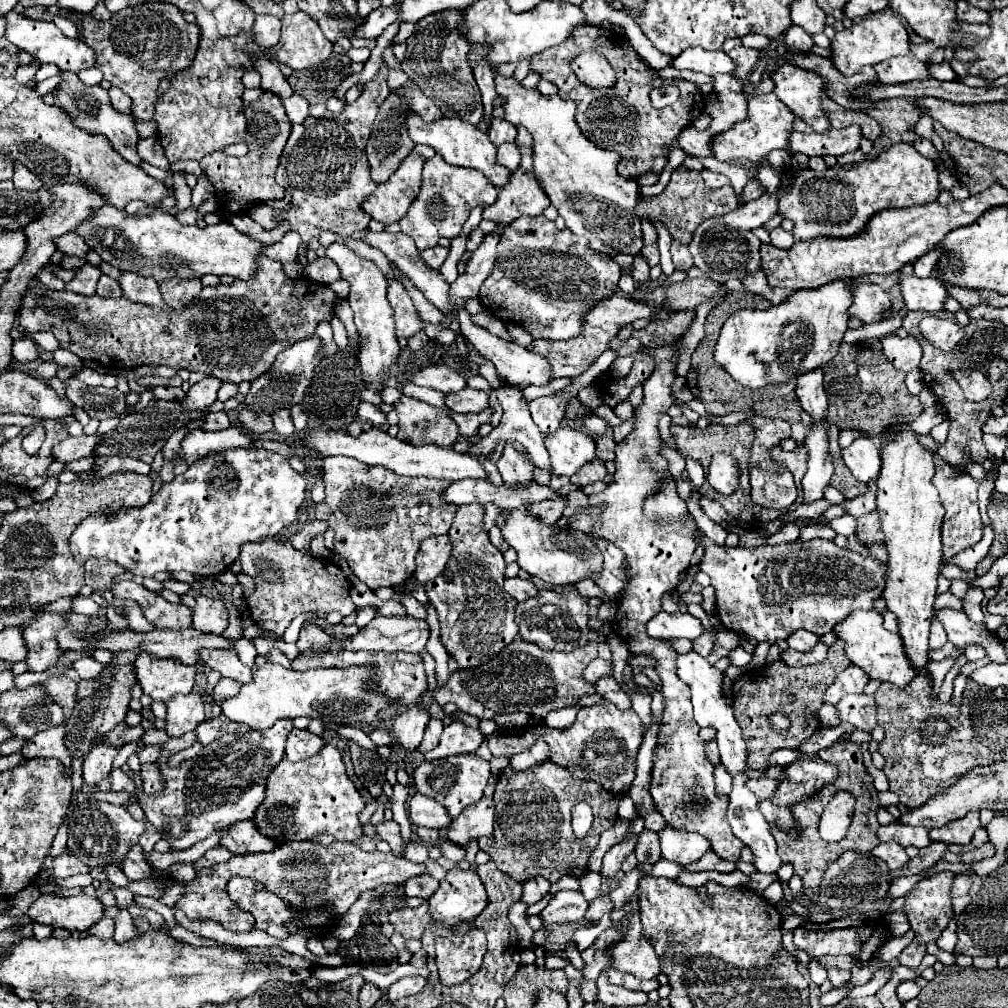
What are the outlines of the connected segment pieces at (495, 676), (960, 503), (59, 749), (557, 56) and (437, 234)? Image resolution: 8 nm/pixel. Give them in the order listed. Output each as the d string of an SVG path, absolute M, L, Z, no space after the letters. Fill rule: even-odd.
M520 637L514 639L514 643L506 645L494 659L490 659L488 663L482 663L482 667L470 667L470 671L466 669L456 669L454 673L450 673L448 681L434 691L434 699L438 705L446 705L446 703L454 703L460 711L470 713L478 719L494 719L500 713L512 713L512 711L524 711L528 715L534 717L544 717L546 713L554 711L554 709L562 709L568 705L574 705L576 699L580 699L580 705L594 705L600 701L600 695L594 689L594 683L586 683L582 679L582 671L586 669L586 665L596 659L598 643L589 642L584 647L578 647L570 653L558 653L558 651L546 651L542 647L538 647L536 643L526 643Z
M938 455L934 457L934 463L936 463L936 473L934 473L932 483L936 485L936 489L940 493L940 501L946 509L944 523L942 523L942 547L944 547L944 559L950 559L958 551L972 547L974 543L978 543L982 539L984 525L980 521L978 499L976 499L976 489L980 483L974 477L970 477L968 473L956 471L948 463L944 463Z
M63 708L64 723L60 727L54 729L46 729L40 731L38 735L34 735L22 749L22 755L30 755L30 757L56 757L63 765L64 775L68 780L72 779L72 759L70 753L66 751L64 745L66 721L71 717L73 709Z
M582 25L576 27L570 39L558 47L550 47L542 53L538 53L532 59L532 71L540 73L542 79L552 81L560 89L562 99L572 99L576 103L576 123L580 131L598 147L612 149L622 155L622 161L618 165L618 171L624 179L638 179L646 173L660 175L662 169L668 165L670 155L670 143L678 137L678 133L688 127L706 105L706 99L702 97L700 89L692 81L680 81L680 79L662 79L656 69L652 69L630 45L630 41L624 35L616 35L610 29L594 27L594 25ZM582 51L600 51L610 67L616 71L616 83L606 89L594 89L576 77L576 73L570 69L570 61L582 53ZM676 85L680 89L680 97L676 103L664 109L656 109L650 103L650 91L654 87L666 87Z
M434 155L432 159L426 159L422 189L410 205L410 211L400 219L400 229L412 237L419 251L434 247L440 237L460 235L470 211L474 207L488 207L494 203L494 199L498 199L498 189L490 187L490 181L486 181L480 171L452 167L440 155Z

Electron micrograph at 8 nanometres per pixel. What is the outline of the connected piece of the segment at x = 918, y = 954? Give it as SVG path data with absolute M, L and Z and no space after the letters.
M912 941L906 949L906 955L900 955L900 965L906 965L910 969L916 969L922 961L922 957L926 955L926 945L924 943L918 943L918 941Z

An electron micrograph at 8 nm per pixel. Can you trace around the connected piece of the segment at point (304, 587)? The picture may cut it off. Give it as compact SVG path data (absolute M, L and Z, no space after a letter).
M270 537L256 543L246 543L240 549L242 571L254 577L256 589L248 595L246 603L250 617L262 629L282 635L290 621L300 613L330 613L338 611L342 615L352 615L358 607L350 597L350 581L332 561L316 559L310 553L298 551L290 541L280 537Z

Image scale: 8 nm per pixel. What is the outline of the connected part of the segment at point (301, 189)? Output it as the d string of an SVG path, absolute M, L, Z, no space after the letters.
M384 65L380 73L370 83L364 85L362 95L354 103L346 105L340 115L334 115L328 111L320 119L308 117L302 125L292 127L290 139L282 151L280 165L276 169L276 181L280 187L292 191L292 205L294 205L290 211L282 213L280 219L288 219L290 229L298 231L304 243L308 243L312 237L318 237L320 231L326 231L326 229L332 233L350 235L354 231L368 227L370 223L370 215L366 215L366 211L362 209L362 203L376 189L376 183L370 177L370 163L366 159L366 143L370 139L370 127L378 113L378 107L390 93L386 87L386 77L388 77L388 67Z

